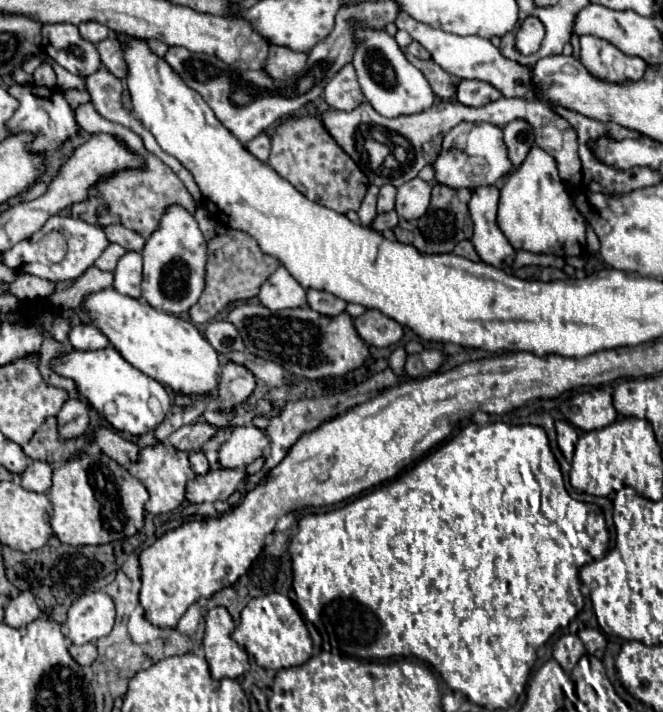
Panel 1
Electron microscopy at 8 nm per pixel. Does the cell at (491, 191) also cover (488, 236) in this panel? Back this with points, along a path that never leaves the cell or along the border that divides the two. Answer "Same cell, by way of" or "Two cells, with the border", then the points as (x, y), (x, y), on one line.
Same cell, by way of (479, 218)

